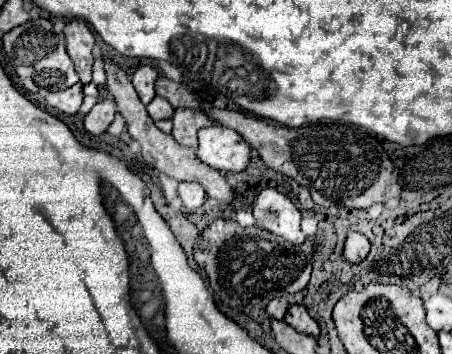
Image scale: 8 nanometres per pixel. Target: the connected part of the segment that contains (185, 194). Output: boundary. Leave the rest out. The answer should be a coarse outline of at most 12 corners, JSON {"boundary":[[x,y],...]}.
{"boundary":[[179,182],[179,196],[187,210],[205,202],[197,182]]}

